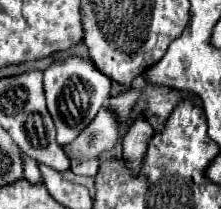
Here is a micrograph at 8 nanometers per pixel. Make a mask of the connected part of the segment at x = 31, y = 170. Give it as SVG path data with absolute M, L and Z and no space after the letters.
M24 156L22 160L24 160L24 176L26 176L26 180L28 182L40 182L42 178L40 178L38 162L34 158L28 158L28 156Z

